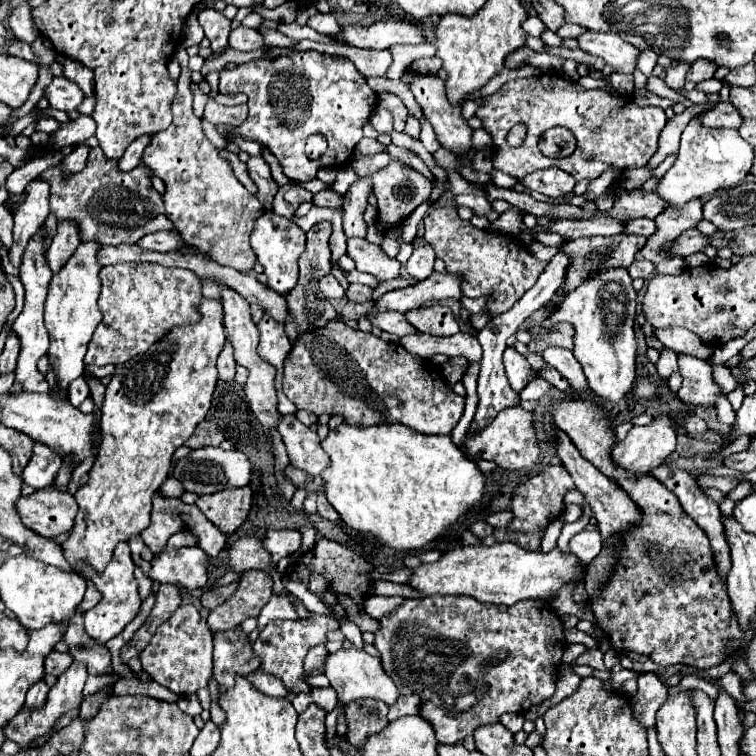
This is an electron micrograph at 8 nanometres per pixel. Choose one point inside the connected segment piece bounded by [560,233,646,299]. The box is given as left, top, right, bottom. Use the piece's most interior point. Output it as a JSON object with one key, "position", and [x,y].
{"position":[588,255]}

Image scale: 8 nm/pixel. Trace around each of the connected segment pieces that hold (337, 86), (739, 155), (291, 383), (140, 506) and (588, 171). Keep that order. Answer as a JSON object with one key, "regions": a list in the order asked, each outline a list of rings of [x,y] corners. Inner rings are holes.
{"regions":[[[[290,51],[288,55],[276,59],[254,59],[238,65],[232,71],[220,71],[220,93],[222,95],[248,95],[248,117],[240,127],[216,125],[220,137],[230,141],[232,135],[242,135],[246,139],[258,141],[280,161],[284,175],[294,181],[310,181],[322,167],[342,167],[354,157],[354,147],[362,139],[362,125],[370,119],[376,107],[376,93],[368,87],[366,79],[356,71],[354,63],[348,59],[330,59],[318,51]],[[312,133],[322,133],[328,139],[326,153],[312,161],[304,153],[306,139]]],[[[692,117],[682,133],[678,159],[658,181],[656,193],[670,207],[680,207],[690,199],[712,195],[716,189],[728,189],[738,185],[748,175],[752,161],[752,147],[738,135],[736,129],[702,127],[702,123],[698,123],[698,117]]],[[[336,319],[322,327],[322,335],[318,335],[318,331],[306,331],[306,335],[298,335],[298,343],[292,345],[292,351],[284,361],[282,389],[298,409],[312,411],[316,415],[342,415],[344,423],[352,423],[356,427],[402,423],[418,433],[448,435],[464,413],[464,397],[456,395],[444,383],[440,367],[436,367],[432,361],[414,357],[402,345],[386,343],[372,333],[352,329]]],[[[202,299],[200,313],[202,321],[194,327],[174,327],[150,351],[116,367],[100,417],[102,445],[88,483],[74,495],[80,511],[72,535],[62,543],[70,563],[86,561],[102,571],[110,563],[116,543],[140,535],[150,525],[152,495],[168,477],[172,453],[206,417],[218,381],[216,357],[226,343],[222,303]]],[[[544,73],[534,79],[516,79],[506,83],[506,87],[486,97],[476,115],[484,121],[484,129],[492,133],[496,145],[496,153],[492,157],[494,167],[516,179],[522,179],[532,171],[546,169],[550,163],[570,173],[576,181],[596,179],[610,165],[620,169],[644,167],[658,149],[658,135],[666,125],[666,115],[660,107],[638,107],[630,97],[614,97],[598,89],[588,91],[576,81],[556,73]],[[516,123],[524,123],[528,127],[526,139],[520,147],[512,147],[506,141],[508,131]],[[555,126],[568,127],[578,139],[578,147],[570,157],[546,159],[538,149],[542,131]]]]}

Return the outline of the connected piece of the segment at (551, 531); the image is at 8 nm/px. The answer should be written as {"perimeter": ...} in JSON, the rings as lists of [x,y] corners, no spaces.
{"perimeter":[[[558,519],[552,521],[552,523],[546,527],[546,533],[544,533],[544,537],[542,537],[542,545],[540,545],[540,547],[544,547],[544,551],[546,551],[546,549],[550,551],[550,549],[556,545],[556,541],[558,541],[560,531],[562,531],[562,523],[560,523]]]}

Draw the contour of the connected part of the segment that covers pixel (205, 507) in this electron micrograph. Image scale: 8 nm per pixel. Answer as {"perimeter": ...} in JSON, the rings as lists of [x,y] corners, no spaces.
{"perimeter":[[[240,487],[218,491],[214,495],[202,495],[196,505],[224,535],[234,535],[250,513],[252,489]]]}

